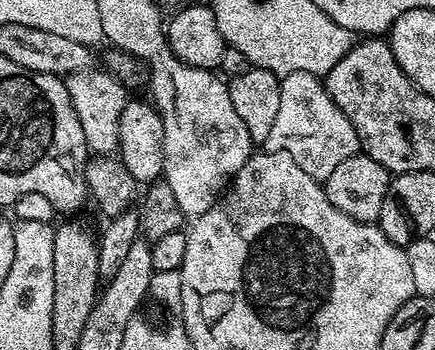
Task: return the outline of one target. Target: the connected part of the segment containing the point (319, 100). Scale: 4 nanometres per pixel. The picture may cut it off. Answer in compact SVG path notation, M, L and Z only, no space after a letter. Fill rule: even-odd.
M293 72L281 78L279 87L281 104L277 107L273 129L267 137L266 149L289 152L289 156L293 156L294 162L301 167L301 172L320 180L327 178L337 164L360 153L359 137L353 124L349 124L349 116L333 104L319 76L309 72Z

